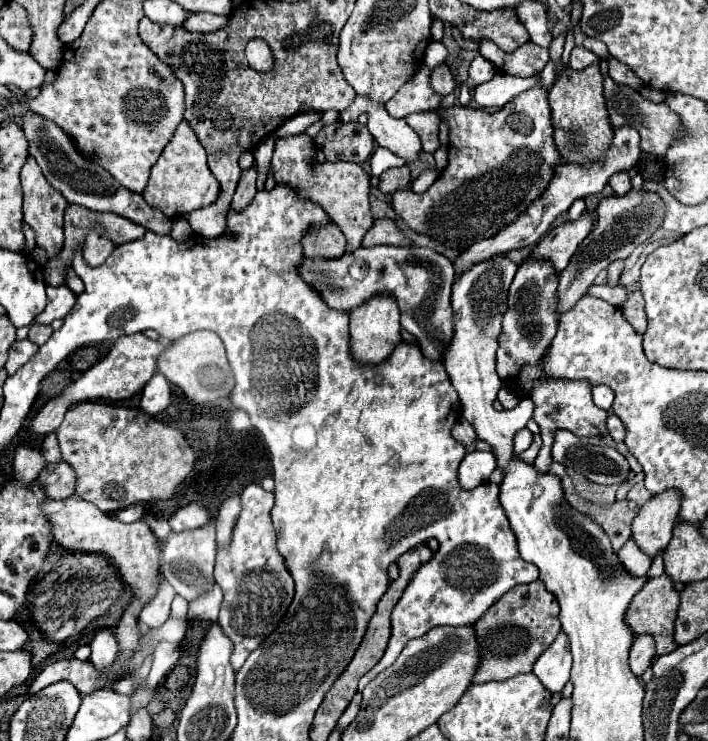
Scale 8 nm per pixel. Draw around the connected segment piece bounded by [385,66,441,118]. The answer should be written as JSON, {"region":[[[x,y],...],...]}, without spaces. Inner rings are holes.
{"region":[[[421,66],[411,82],[405,82],[399,92],[385,104],[385,110],[393,116],[393,118],[405,118],[409,114],[415,112],[429,112],[435,106],[441,106],[441,94],[437,94],[431,84],[431,70],[427,70],[427,66]]]}

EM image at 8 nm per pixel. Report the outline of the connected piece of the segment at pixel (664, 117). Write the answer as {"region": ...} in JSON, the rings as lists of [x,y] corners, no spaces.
{"region":[[[609,76],[605,78],[605,100],[607,100],[607,110],[609,110],[609,118],[613,128],[619,126],[633,126],[639,130],[641,134],[641,150],[655,154],[655,156],[665,156],[665,150],[669,150],[671,142],[675,142],[675,138],[683,138],[683,134],[687,134],[687,130],[683,130],[683,122],[679,122],[679,114],[671,112],[665,102],[663,104],[655,104],[645,100],[637,90],[623,86],[623,84],[615,84]]]}

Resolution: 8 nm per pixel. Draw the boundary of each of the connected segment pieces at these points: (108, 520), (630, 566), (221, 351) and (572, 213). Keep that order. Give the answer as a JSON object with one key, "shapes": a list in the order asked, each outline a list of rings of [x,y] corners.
{"shapes":[[[[69,496],[65,500],[47,500],[43,504],[43,514],[49,518],[53,526],[53,536],[63,548],[77,552],[105,554],[111,560],[111,564],[119,570],[121,578],[133,588],[133,602],[127,606],[115,628],[115,636],[119,642],[119,660],[111,666],[111,672],[119,672],[141,642],[141,630],[135,622],[135,616],[139,614],[139,608],[157,592],[155,580],[161,564],[161,556],[157,552],[157,538],[143,520],[137,520],[133,524],[119,522],[109,514],[103,514],[95,504],[79,500],[75,496]]],[[[629,538],[629,540],[625,542],[625,546],[623,546],[617,554],[619,554],[623,566],[625,566],[633,576],[643,576],[643,574],[647,574],[647,570],[649,570],[649,566],[651,566],[651,556],[649,556],[649,554],[643,554],[643,552],[639,550],[639,546],[635,546],[635,540],[633,540],[633,538]]],[[[199,330],[175,340],[167,350],[161,352],[157,366],[159,366],[159,372],[171,384],[181,388],[185,398],[193,404],[209,406],[219,398],[227,398],[235,386],[235,380],[225,356],[225,346],[215,332]]],[[[577,199],[573,202],[567,212],[564,213],[564,220],[573,221],[579,218],[581,214],[586,210],[586,204],[584,199]]]]}

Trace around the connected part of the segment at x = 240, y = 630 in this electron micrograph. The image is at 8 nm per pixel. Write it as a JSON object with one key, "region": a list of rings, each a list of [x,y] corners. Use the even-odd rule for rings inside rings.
{"region":[[[249,484],[241,492],[243,510],[233,528],[231,542],[225,548],[217,548],[215,582],[223,590],[223,604],[217,622],[235,644],[231,654],[235,670],[239,670],[263,638],[275,630],[293,600],[293,578],[277,552],[277,534],[271,522],[273,502],[271,492],[265,492],[259,484]]]}

